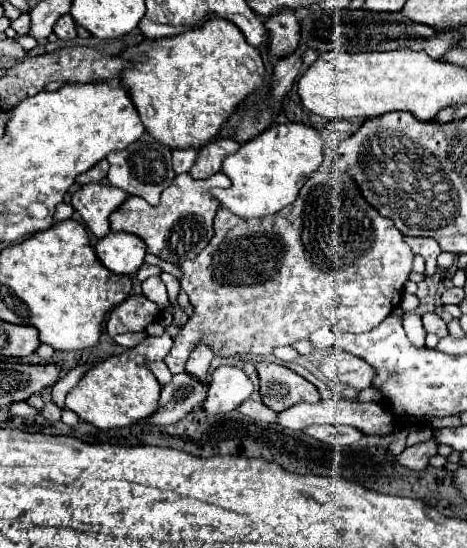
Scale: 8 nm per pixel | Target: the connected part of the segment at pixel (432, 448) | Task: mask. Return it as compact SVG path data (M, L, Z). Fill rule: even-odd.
M432 437L430 441L424 441L424 443L406 447L406 449L398 455L398 463L404 465L404 467L422 471L422 469L426 469L430 457L434 457L436 453L438 453L438 441L436 441L436 437Z

